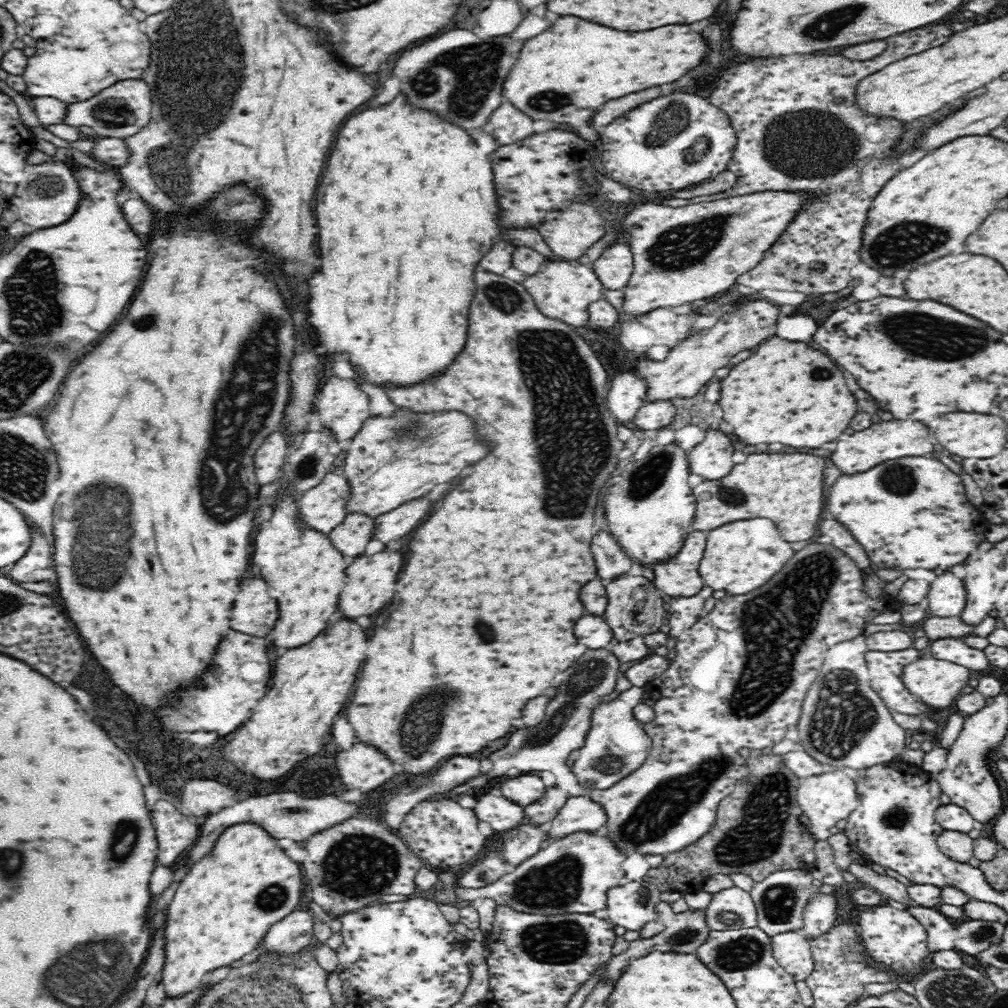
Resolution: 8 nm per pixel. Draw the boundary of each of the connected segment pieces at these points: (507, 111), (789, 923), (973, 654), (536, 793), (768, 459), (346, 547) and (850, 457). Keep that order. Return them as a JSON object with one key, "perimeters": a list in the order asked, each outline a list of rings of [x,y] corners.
{"perimeters":[[[[504,101],[492,112],[486,124],[480,129],[498,144],[507,145],[534,134],[533,121],[523,112],[516,110],[509,102]]],[[[792,869],[774,872],[762,882],[755,883],[751,897],[757,910],[757,927],[770,937],[780,934],[780,932],[796,931],[798,928],[803,928],[804,909],[816,888],[812,880],[814,880],[812,870]]],[[[960,637],[932,641],[930,652],[927,656],[959,664],[974,673],[984,671],[989,664],[984,651],[968,646]]],[[[523,774],[524,776],[518,776],[518,778],[504,780],[500,786],[502,796],[508,796],[508,800],[520,804],[522,808],[540,800],[546,788],[538,775]]],[[[754,454],[744,462],[735,464],[732,470],[718,480],[704,479],[693,488],[696,498],[696,514],[691,528],[711,531],[732,520],[770,518],[780,536],[788,542],[808,540],[816,534],[820,510],[822,510],[822,480],[824,458],[814,454]]],[[[349,512],[344,522],[328,533],[332,543],[349,557],[362,555],[374,537],[374,517],[362,512]]],[[[885,418],[882,424],[872,424],[864,432],[854,432],[852,436],[846,436],[846,440],[838,440],[838,450],[830,454],[830,460],[840,470],[840,474],[848,476],[867,472],[886,460],[930,454],[933,447],[928,442],[928,430],[924,426],[920,421]]]]}

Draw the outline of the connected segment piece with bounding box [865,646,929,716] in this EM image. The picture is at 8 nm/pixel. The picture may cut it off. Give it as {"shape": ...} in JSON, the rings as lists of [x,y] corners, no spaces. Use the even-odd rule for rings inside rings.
{"shape":[[[914,646],[894,652],[868,651],[865,654],[870,685],[889,710],[919,716],[924,716],[929,711],[902,683],[904,666],[922,655],[922,651]]]}

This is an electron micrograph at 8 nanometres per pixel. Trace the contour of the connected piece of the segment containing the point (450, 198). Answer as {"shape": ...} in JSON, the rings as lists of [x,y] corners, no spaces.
{"shape":[[[402,92],[392,98],[388,104],[380,104],[350,116],[336,136],[336,144],[326,162],[318,194],[316,194],[316,218],[318,218],[318,244],[322,258],[322,280],[318,286],[310,288],[310,300],[306,304],[310,316],[310,324],[318,332],[320,346],[316,348],[320,354],[334,354],[338,350],[346,350],[354,365],[364,366],[370,383],[382,386],[384,383],[409,385],[437,372],[443,371],[451,364],[452,356],[458,354],[464,346],[466,338],[466,318],[468,306],[474,298],[474,268],[476,260],[480,260],[492,248],[492,236],[500,234],[500,212],[498,197],[493,185],[491,157],[474,141],[470,131],[460,128],[454,122],[448,122],[444,116],[434,114],[432,110],[414,108],[414,104]]]}

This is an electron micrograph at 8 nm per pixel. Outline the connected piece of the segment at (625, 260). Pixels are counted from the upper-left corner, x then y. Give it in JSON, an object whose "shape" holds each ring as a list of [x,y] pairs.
{"shape":[[[616,243],[608,246],[591,267],[604,288],[618,290],[628,284],[633,271],[633,260],[629,246],[626,243]]]}

